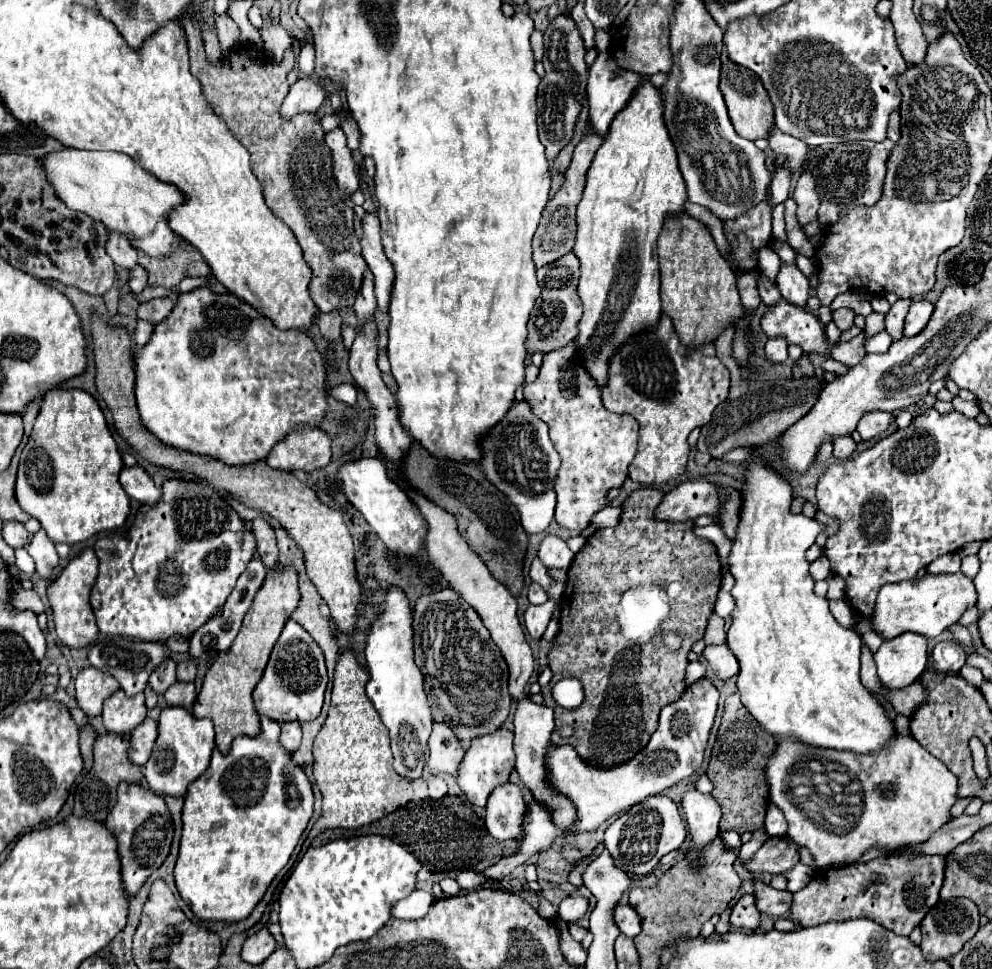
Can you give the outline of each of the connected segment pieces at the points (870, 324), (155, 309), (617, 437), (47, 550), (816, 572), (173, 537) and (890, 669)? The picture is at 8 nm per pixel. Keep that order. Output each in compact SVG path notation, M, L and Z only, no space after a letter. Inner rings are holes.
M869 314L867 318L865 318L865 328L863 328L863 332L865 332L865 340L869 340L871 336L875 336L875 334L879 334L881 330L885 330L885 324L883 324L883 314Z
M153 298L149 302L139 304L137 316L139 320L147 320L151 324L161 324L171 314L173 302L169 298Z
M573 342L557 352L549 352L543 358L543 366L537 380L533 384L527 384L523 388L523 394L525 400L531 404L531 410L549 426L551 442L561 456L561 470L555 484L557 492L555 520L563 530L583 532L589 526L591 516L605 504L605 494L611 488L619 488L627 478L627 468L637 452L637 420L629 414L613 414L607 408L603 408L601 392L579 364Z
M39 530L31 544L29 544L29 554L35 558L35 566L37 566L37 574L41 578L51 580L53 578L53 570L59 564L59 556L55 552L55 544L47 538L47 534L43 530Z
M819 556L817 560L813 560L809 572L811 572L813 580L825 580L829 576L829 560L827 560L827 556Z
M167 480L163 484L161 500L155 506L141 506L137 516L135 516L135 522L125 532L125 536L103 536L103 538L99 538L95 542L95 554L99 558L99 580L97 580L97 584L91 592L91 606L93 606L93 612L97 616L99 630L103 634L131 636L131 638L145 640L145 642L167 642L171 636L189 638L199 626L203 626L207 620L211 620L215 616L219 606L225 604L227 596L235 588L235 582L237 582L239 574L247 568L249 560L255 556L255 536L249 530L245 530L237 512L213 488L209 488L205 484L199 484L199 482L189 482L189 480Z
M901 634L885 640L873 654L877 676L885 690L901 690L911 686L929 662L927 638L919 634Z

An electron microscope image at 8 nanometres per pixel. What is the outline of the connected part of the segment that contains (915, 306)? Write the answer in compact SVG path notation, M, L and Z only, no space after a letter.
M927 298L911 300L911 308L909 308L907 316L905 316L905 332L903 332L903 336L919 334L927 326L933 308L935 308L935 304L929 302Z

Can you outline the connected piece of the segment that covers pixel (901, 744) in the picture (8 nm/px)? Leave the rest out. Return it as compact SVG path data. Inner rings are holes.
M897 734L883 752L873 756L811 748L793 738L785 738L777 744L767 764L767 782L771 788L771 802L783 810L787 820L785 836L811 852L817 870L857 864L871 848L893 854L923 844L933 832L951 822L951 808L959 800L957 776L915 738L905 738L901 734Z

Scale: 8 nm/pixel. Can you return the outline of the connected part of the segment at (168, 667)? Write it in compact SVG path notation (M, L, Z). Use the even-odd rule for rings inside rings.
M167 660L167 664L163 664L163 666L159 666L155 672L153 672L153 676L149 678L149 686L151 686L151 690L155 692L155 694L165 694L165 690L171 686L171 684L175 684L177 682L177 678L175 678L175 660Z

